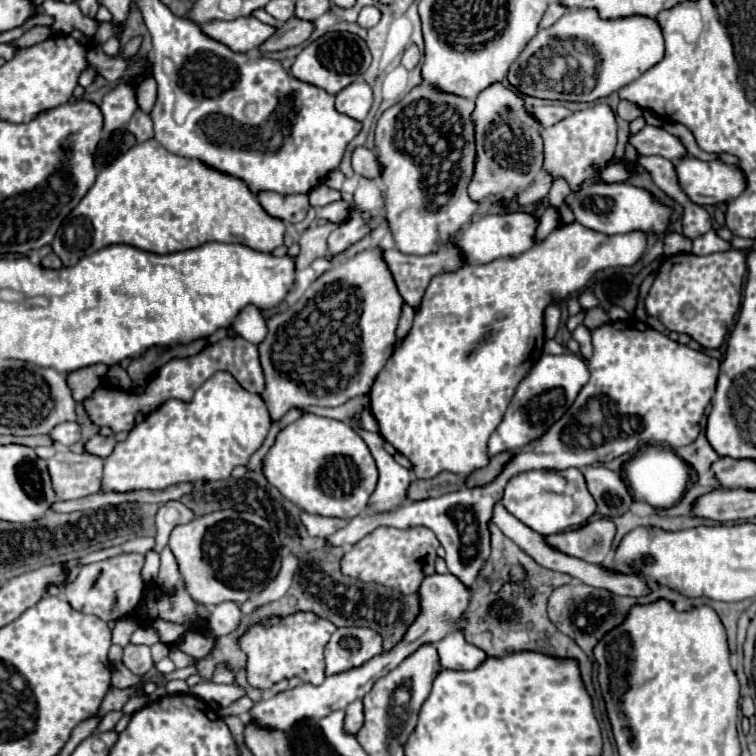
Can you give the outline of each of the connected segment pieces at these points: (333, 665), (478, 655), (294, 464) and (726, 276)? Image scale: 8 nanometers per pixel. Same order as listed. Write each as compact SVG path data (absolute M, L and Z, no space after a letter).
M357 626L337 628L325 646L325 674L331 676L359 668L379 654L383 654L383 638L375 630Z
M459 630L439 640L435 648L439 650L441 668L447 668L447 670L475 670L487 660L487 654L477 646L467 644Z
M303 414L299 420L285 426L277 434L275 444L269 448L267 456L261 462L261 470L267 482L271 482L283 494L283 498L293 502L297 508L305 510L307 514L331 516L331 518L333 516L335 518L359 516L365 510L367 500L373 494L375 484L377 484L377 466L363 438L347 422L321 418L315 414Z
M717 252L709 256L675 254L667 258L647 294L647 314L661 320L671 332L689 334L703 348L719 348L741 304L741 286L747 264L743 252Z

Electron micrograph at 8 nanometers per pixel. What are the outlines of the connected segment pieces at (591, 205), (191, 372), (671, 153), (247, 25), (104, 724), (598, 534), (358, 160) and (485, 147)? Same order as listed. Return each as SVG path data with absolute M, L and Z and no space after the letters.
M583 184L581 190L573 196L569 194L565 202L575 212L577 222L583 226L603 232L603 234L629 234L631 230L643 230L643 234L665 234L673 208L663 204L653 192L637 188L633 184Z
M227 336L217 344L209 344L205 346L199 354L195 356L187 356L187 358L173 358L167 364L163 364L159 370L155 370L153 378L149 378L145 392L137 394L133 390L121 390L115 386L107 386L107 382L101 382L93 394L89 398L83 400L83 408L89 416L89 420L95 426L107 426L113 430L113 434L119 432L131 432L137 424L137 414L149 416L151 412L155 412L159 406L163 406L163 402L167 402L169 398L181 400L181 402L191 402L195 390L207 380L211 378L215 372L229 372L245 390L249 392L261 392L265 386L263 380L263 372L259 366L259 354L257 354L257 346L251 344L249 340L241 338L241 336Z
M649 124L643 130L639 130L637 134L629 134L629 144L633 144L637 148L637 152L641 152L641 154L663 156L673 162L687 154L683 144L673 134L669 134L663 128L649 126Z
M253 16L235 20L213 20L203 24L203 32L207 36L229 46L235 52L249 52L261 46L271 34L275 34L275 30L275 26L259 22Z
M109 712L101 722L99 722L99 732L109 732L109 730L113 730L115 728L115 724L117 724L117 720L121 718L123 714L121 712Z
M601 518L601 520L587 522L577 530L547 536L547 542L557 550L581 558L589 564L603 564L605 558L611 554L615 532L617 528L613 520Z
M355 148L353 154L351 154L351 164L353 164L353 170L361 176L367 176L367 178L379 178L381 174L381 166L377 162L377 156L375 152L367 150L367 148Z
M493 82L475 98L471 122L475 122L475 174L467 188L469 198L477 204L501 204L516 198L518 210L532 211L532 204L548 195L553 178L546 173L535 182L543 172L543 138L541 124L535 122L535 116L529 110L525 110L523 96L501 82Z

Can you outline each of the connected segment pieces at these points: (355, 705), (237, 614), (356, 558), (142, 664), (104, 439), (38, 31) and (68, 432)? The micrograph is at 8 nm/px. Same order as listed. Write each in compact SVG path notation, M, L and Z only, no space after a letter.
M361 700L351 702L351 704L345 708L345 712L347 712L345 730L347 730L349 734L355 734L355 732L361 728L361 724L363 724L363 704L361 704Z
M221 602L219 606L213 606L207 618L211 636L229 634L237 628L239 622L241 622L241 610L239 610L239 604L235 602Z
M379 526L365 538L361 538L349 552L343 554L341 572L347 576L367 578L367 582L397 588L403 594L413 594L419 590L423 578L435 572L437 548L439 540L425 526L417 526L411 530Z
M129 644L123 648L123 664L137 676L145 674L151 666L151 650L145 644Z
M93 436L85 444L85 452L95 454L95 456L101 456L101 458L107 458L111 454L115 442L117 442L115 436Z
M33 26L31 30L27 30L19 40L15 40L15 46L33 46L39 44L43 40L47 40L51 36L51 28L49 26Z
M63 422L63 424L55 426L55 430L51 430L49 438L59 446L71 446L79 440L79 434L81 434L81 430L79 430L77 422Z

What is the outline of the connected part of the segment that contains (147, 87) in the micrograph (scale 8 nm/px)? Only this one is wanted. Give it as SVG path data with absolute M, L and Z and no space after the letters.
M145 78L145 80L139 84L139 90L137 90L139 108L145 110L145 112L151 112L153 104L155 104L155 96L157 96L155 80L153 80L153 78Z

